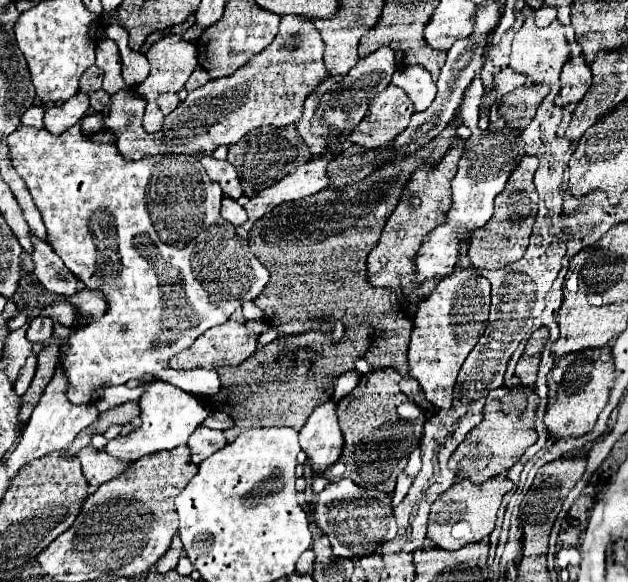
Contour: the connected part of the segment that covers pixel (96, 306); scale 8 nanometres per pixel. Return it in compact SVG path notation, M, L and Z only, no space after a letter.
M83 287L79 297L75 297L75 301L69 301L69 303L75 305L79 309L79 313L83 313L83 325L89 323L91 319L95 321L99 315L103 315L107 311L103 293L99 289L91 289L91 287Z

